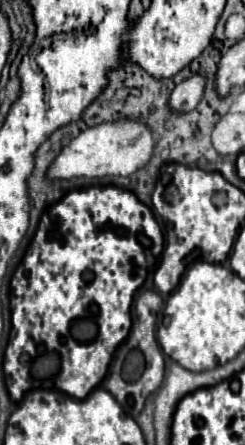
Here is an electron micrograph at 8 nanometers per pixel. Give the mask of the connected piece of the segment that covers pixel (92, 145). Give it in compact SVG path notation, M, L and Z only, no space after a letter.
M120 120L98 124L72 138L68 146L64 146L54 162L46 170L46 178L50 182L62 182L72 178L100 178L100 176L130 176L138 168L142 168L152 154L154 138L152 132L142 122Z

